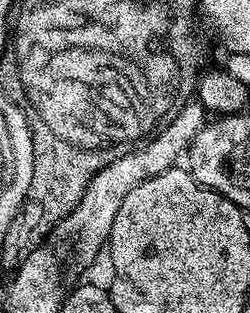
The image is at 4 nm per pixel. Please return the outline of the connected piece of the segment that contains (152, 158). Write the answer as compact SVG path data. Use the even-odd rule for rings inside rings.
M200 103L185 105L183 111L179 111L179 115L175 115L175 119L171 119L171 123L167 127L163 127L163 131L159 131L159 135L155 135L142 149L131 151L131 155L123 155L123 159L115 159L115 163L107 163L107 167L103 167L103 171L96 173L91 179L91 183L87 183L87 191L83 191L83 199L79 199L77 206L62 219L55 230L55 237L61 241L70 241L74 251L85 261L91 260L100 249L102 252L111 235L111 223L115 223L115 215L119 215L119 207L123 204L123 199L127 199L127 194L134 187L139 187L139 183L143 183L147 179L155 179L155 175L163 175L163 171L174 168L180 162L177 160L180 157L182 160L188 154L189 145L195 139L195 135L199 135L199 131L206 123L207 110Z

